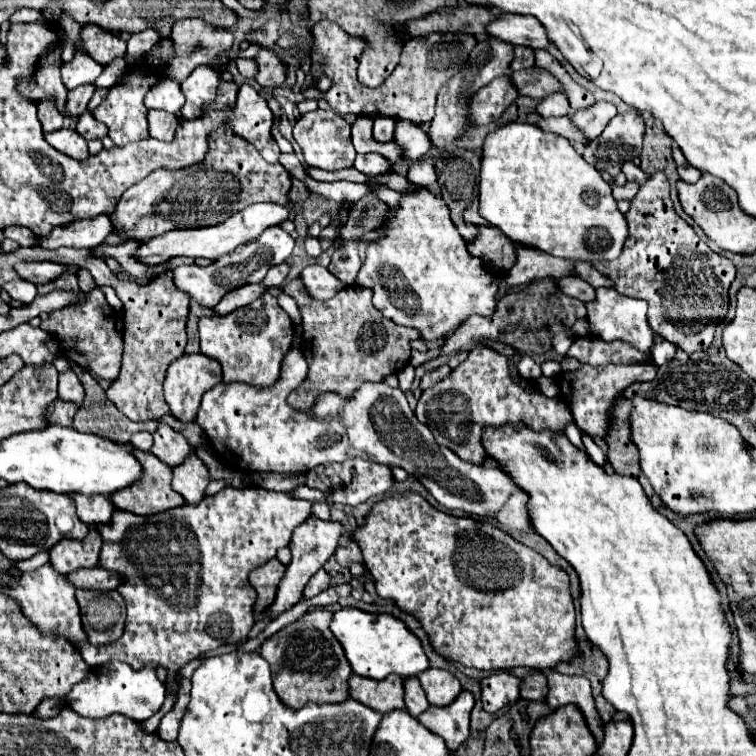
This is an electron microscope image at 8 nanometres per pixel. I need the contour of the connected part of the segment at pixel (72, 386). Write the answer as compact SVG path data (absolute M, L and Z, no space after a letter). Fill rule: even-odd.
M66 371L60 375L60 383L58 383L58 395L62 401L70 401L74 403L78 409L84 403L84 387L80 383L80 379L74 375L74 371Z

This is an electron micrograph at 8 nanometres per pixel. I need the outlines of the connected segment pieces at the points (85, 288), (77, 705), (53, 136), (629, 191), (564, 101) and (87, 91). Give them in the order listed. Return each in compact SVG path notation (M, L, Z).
M81 268L77 273L77 277L79 287L83 292L87 293L97 287L94 278L87 269Z
M110 661L102 667L94 667L90 671L90 677L78 683L78 687L72 687L72 691L66 697L68 705L80 713L82 717L108 717L112 713L126 715L136 721L150 719L164 703L164 683L156 677L156 665L146 665L144 669L136 671L128 663L122 661Z
M64 127L64 129L58 129L58 131L52 131L52 133L44 133L44 139L54 147L58 149L60 153L72 157L72 159L78 159L78 161L84 161L88 159L88 143L86 139L82 139L78 135L78 131L74 131L72 127Z
M602 172L601 175L602 178L610 185L612 193L614 193L614 197L616 197L618 201L620 201L620 199L632 201L632 199L634 199L634 195L636 195L636 191L640 189L640 187L638 187L636 183L630 183L630 181L628 181L628 183L624 185L624 187L618 187L618 185L616 185L614 181L612 181L612 178L610 177L610 175L608 175L608 173Z
M558 93L558 95L548 95L546 99L540 99L540 103L538 103L538 113L540 113L544 119L568 115L568 113L570 113L568 97L566 97L564 93Z
M86 83L86 85L82 85L82 87L76 87L76 89L72 89L70 91L70 99L68 99L68 103L66 103L66 117L68 115L82 115L84 111L86 111L86 105L88 105L88 101L92 99L92 95L96 93L96 85L92 85L92 83Z

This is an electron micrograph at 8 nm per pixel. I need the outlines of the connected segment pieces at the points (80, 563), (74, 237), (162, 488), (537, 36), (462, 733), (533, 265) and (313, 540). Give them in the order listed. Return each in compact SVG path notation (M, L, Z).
M90 529L84 541L60 539L50 549L50 565L54 567L54 571L64 575L80 567L96 567L100 545L102 545L102 539L94 529Z
M98 215L96 219L76 221L68 225L54 227L50 235L40 237L38 245L42 249L58 249L58 247L86 247L94 249L112 233L112 223L108 215Z
M138 451L138 459L142 459L146 479L142 479L138 487L118 491L118 495L114 495L116 509L130 511L136 515L154 515L174 507L182 507L186 503L184 497L170 487L172 469L150 451Z
M504 13L498 21L490 23L488 31L492 37L498 37L512 45L526 45L532 49L546 49L552 45L546 35L546 27L530 15Z
M462 691L454 703L446 707L430 707L418 721L432 733L440 735L446 741L446 747L454 751L468 737L472 707L474 695L470 691Z
M516 245L516 263L508 271L506 285L500 285L496 299L506 295L506 291L514 285L524 285L524 283L530 283L534 279L542 279L548 275L560 279L570 273L574 273L574 265L568 263L566 259L546 255L544 251L538 251L534 247Z
M310 517L306 523L302 523L302 527L294 529L292 541L290 541L290 551L292 551L292 563L286 567L286 575L278 587L278 595L276 601L272 603L272 607L268 609L272 613L272 617L280 615L282 611L290 609L292 605L296 605L300 601L300 595L308 583L308 579L314 575L314 571L318 571L336 551L340 539L344 535L344 525L336 523L336 521L320 521L316 517Z

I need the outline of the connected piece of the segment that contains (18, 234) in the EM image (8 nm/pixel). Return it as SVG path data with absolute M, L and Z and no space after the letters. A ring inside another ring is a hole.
M8 227L8 229L4 229L4 235L8 237L8 239L14 239L14 241L18 241L22 247L32 247L34 243L36 243L36 235L28 229L28 227Z

